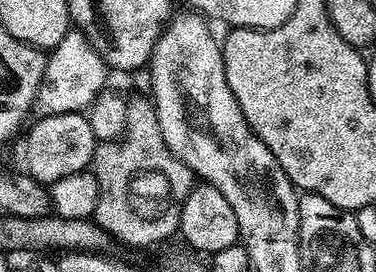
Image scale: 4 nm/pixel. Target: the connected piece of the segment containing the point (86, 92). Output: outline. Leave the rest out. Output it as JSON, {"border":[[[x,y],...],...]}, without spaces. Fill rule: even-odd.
{"border":[[[74,28],[46,55],[45,72],[35,93],[33,114],[35,118],[57,116],[58,114],[78,114],[86,111],[94,98],[108,85],[109,67],[102,56],[84,38],[83,33]]]}

